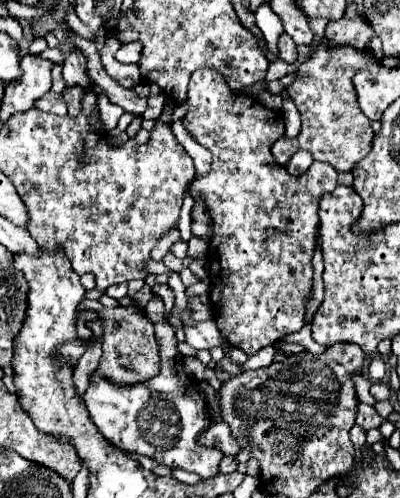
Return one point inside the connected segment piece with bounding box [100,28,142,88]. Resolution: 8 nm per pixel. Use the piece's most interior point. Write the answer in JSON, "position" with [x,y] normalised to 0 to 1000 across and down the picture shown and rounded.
{"position":[320,155]}

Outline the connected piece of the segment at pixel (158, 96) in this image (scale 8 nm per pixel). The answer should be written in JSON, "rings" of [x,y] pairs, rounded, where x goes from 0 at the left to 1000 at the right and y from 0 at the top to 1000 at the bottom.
{"rings":[[[375,169],[373,175],[375,189],[368,195],[373,215],[355,233],[365,241],[395,239],[398,231],[408,223],[418,195],[390,169]]]}

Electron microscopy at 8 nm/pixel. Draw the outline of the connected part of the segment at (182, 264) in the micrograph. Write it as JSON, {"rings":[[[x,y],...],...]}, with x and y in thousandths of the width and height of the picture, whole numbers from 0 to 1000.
{"rings":[[[420,510],[420,514],[410,518],[410,530],[415,530],[425,542],[435,542],[435,546],[465,538],[475,526],[480,526],[480,518],[445,518],[445,514],[435,514],[435,510]]]}

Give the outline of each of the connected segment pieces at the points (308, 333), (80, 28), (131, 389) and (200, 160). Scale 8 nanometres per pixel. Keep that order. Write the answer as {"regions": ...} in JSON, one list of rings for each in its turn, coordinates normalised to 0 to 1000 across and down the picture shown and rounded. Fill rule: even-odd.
{"regions":[[[[770,647],[770,651],[760,651],[760,659],[755,659],[750,667],[740,667],[740,671],[720,671],[720,679],[705,679],[700,687],[690,687],[690,691],[685,691],[685,699],[690,699],[690,703],[700,703],[700,695],[705,695],[705,691],[715,691],[715,687],[755,691],[755,695],[760,695],[765,703],[773,703],[773,707],[780,707],[780,711],[805,711],[815,701],[813,695],[780,683],[780,659],[775,647]]],[[[175,12],[170,20],[165,20],[165,36],[160,36],[160,44],[170,48],[170,56],[180,56],[190,68],[200,68],[200,72],[210,72],[210,76],[220,76],[220,80],[230,80],[230,64],[220,64],[215,60],[215,52],[200,44],[200,36],[190,32],[190,20],[185,20],[185,12]]],[[[385,651],[390,679],[405,715],[405,743],[370,767],[340,775],[290,775],[240,747],[225,759],[225,775],[210,791],[220,827],[245,855],[245,863],[295,900],[360,912],[385,920],[395,932],[455,940],[490,948],[505,960],[530,960],[545,952],[545,932],[560,912],[545,904],[520,904],[495,892],[505,863],[525,855],[525,831],[515,807],[505,803],[490,763],[460,747],[455,715],[440,703],[440,675],[425,651]],[[450,743],[450,747],[425,747]]],[[[440,241],[430,249],[430,261],[445,277],[445,285],[460,293],[460,301],[485,317],[490,329],[490,349],[520,349],[525,333],[530,333],[530,305],[515,293],[500,293],[500,285],[490,285],[490,277],[480,277],[480,269],[470,269],[470,257],[460,253],[455,241]]]]}

